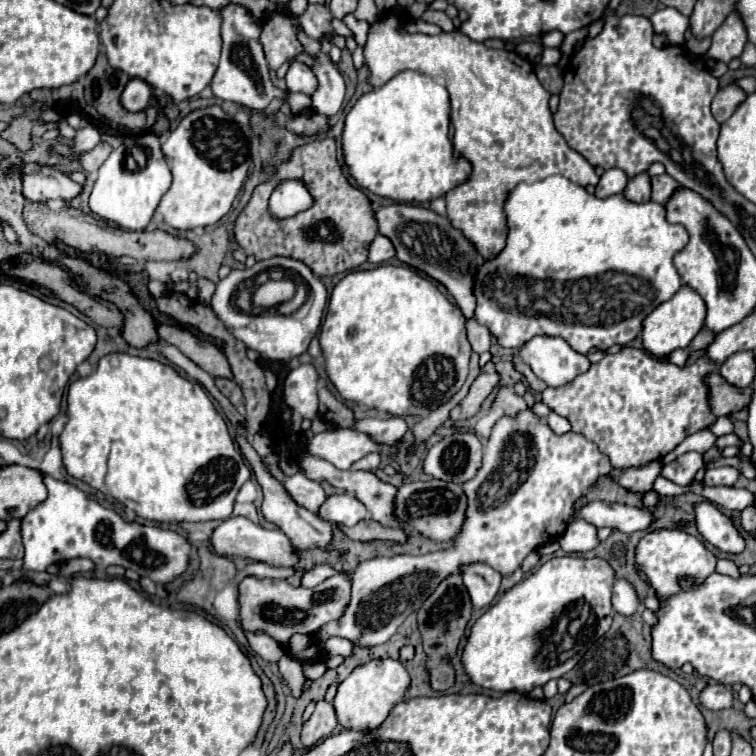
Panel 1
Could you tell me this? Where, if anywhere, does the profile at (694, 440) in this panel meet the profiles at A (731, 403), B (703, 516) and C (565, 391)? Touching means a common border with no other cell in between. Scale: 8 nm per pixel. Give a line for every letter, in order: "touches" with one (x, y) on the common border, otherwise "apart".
A: apart
B: apart
C: touches (683, 440)

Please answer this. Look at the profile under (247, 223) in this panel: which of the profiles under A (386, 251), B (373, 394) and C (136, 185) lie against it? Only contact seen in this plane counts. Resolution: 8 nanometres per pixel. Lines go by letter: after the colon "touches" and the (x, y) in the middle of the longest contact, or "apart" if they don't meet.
A: touches (369, 246)
B: touches (347, 272)
C: apart

